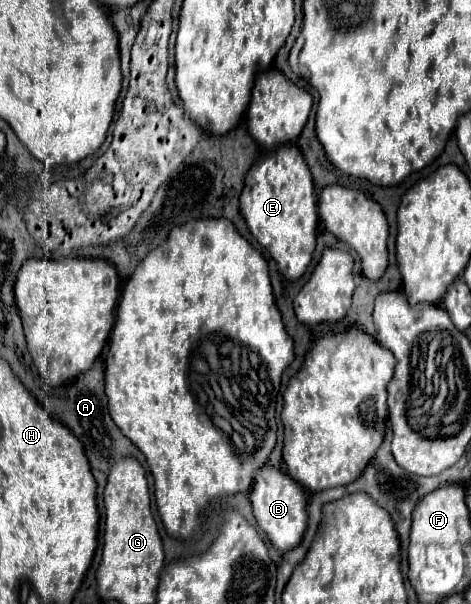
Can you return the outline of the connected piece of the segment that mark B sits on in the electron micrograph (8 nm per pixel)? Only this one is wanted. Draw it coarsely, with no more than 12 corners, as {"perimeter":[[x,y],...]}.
{"perimeter":[[264,465],[250,501],[258,527],[280,553],[302,541],[306,491]]}

